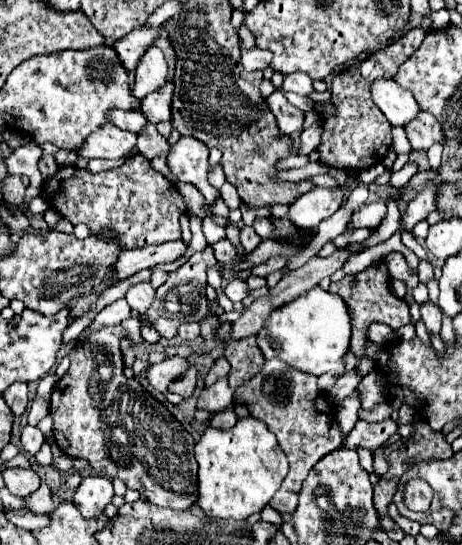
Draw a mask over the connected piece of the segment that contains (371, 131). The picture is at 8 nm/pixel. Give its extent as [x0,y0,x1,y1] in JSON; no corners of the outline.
[318,28,426,170]

